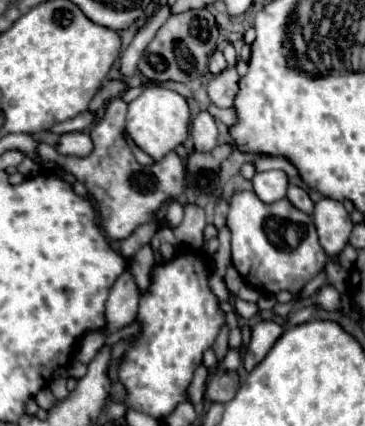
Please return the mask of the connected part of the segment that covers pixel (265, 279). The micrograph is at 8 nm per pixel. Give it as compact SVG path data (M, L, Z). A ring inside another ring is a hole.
M240 191L230 201L226 225L230 229L232 265L258 291L274 295L288 291L294 295L326 265L328 255L318 243L312 217L298 211L288 199L266 205L254 191Z

